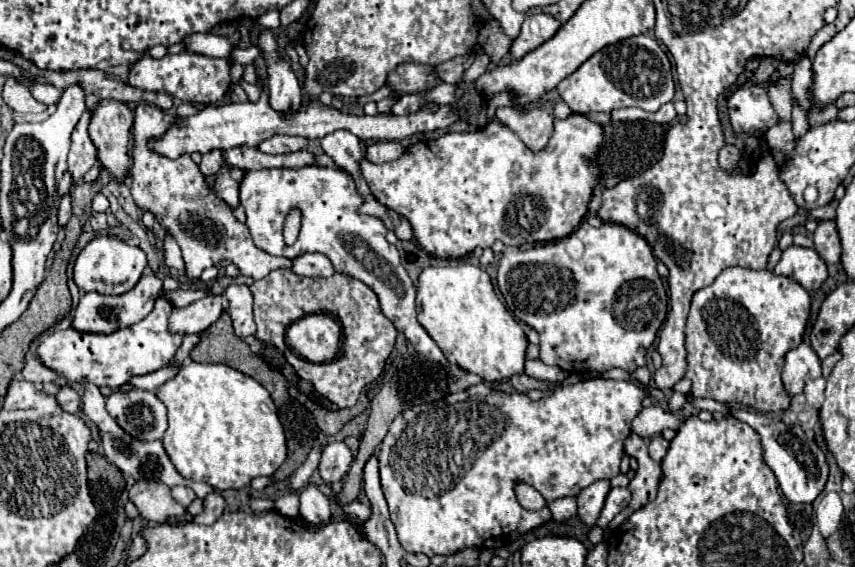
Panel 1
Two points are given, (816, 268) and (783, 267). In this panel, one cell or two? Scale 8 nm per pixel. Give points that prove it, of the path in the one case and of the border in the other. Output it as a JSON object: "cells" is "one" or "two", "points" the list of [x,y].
{"cells":"one","points":[[809,266],[794,256]]}

